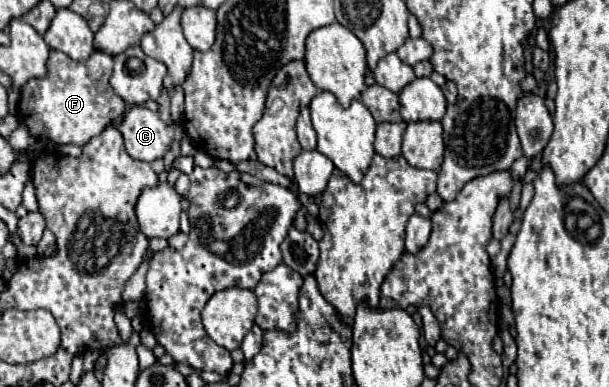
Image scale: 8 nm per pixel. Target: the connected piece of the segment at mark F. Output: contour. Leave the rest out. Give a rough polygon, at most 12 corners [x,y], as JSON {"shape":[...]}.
{"shape":[[51,51],[17,105],[35,137],[85,145],[123,115],[113,57]]}

